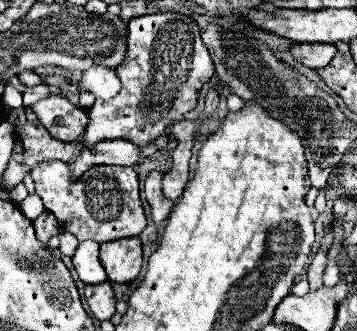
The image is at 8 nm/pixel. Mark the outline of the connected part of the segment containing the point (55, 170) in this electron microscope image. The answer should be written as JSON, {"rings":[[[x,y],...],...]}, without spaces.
{"rings":[[[61,160],[39,162],[31,170],[35,190],[47,212],[55,214],[63,230],[71,232],[79,242],[95,240],[99,244],[139,236],[147,226],[147,216],[139,198],[139,178],[135,168],[125,166],[93,166],[81,180],[73,182],[67,164]]]}

